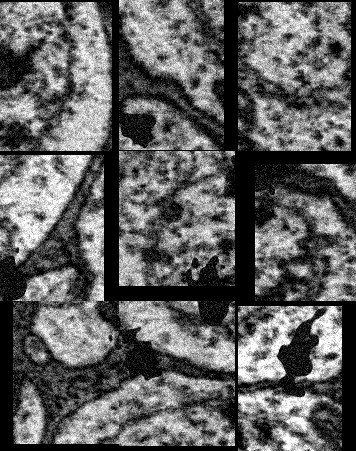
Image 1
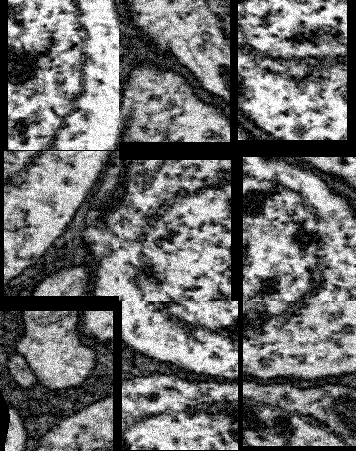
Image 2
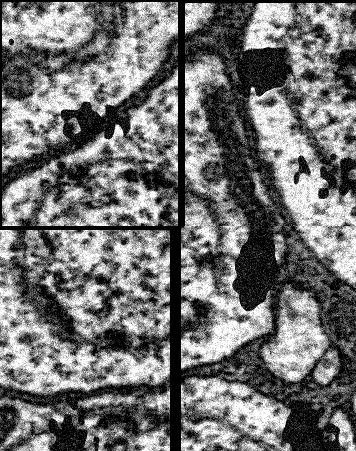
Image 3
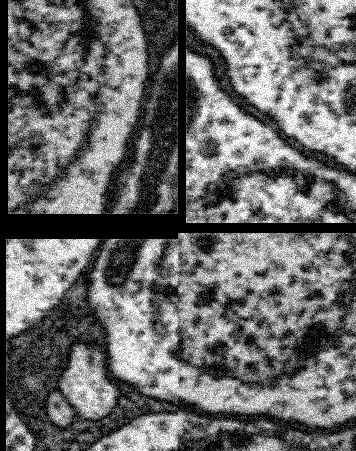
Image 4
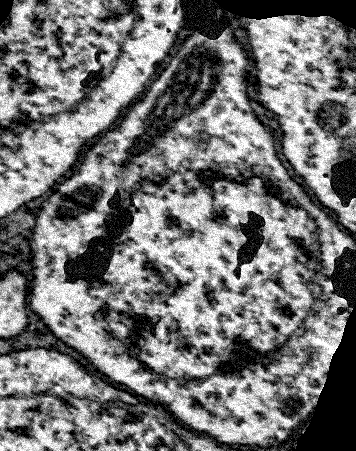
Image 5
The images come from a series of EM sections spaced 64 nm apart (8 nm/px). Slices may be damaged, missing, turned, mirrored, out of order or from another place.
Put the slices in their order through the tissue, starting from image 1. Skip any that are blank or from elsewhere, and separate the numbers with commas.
1, 2, 3, 4, 5

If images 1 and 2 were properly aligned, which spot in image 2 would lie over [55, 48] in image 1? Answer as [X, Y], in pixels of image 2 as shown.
[69, 46]

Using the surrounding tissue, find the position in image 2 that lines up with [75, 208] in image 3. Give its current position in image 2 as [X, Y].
[286, 213]

